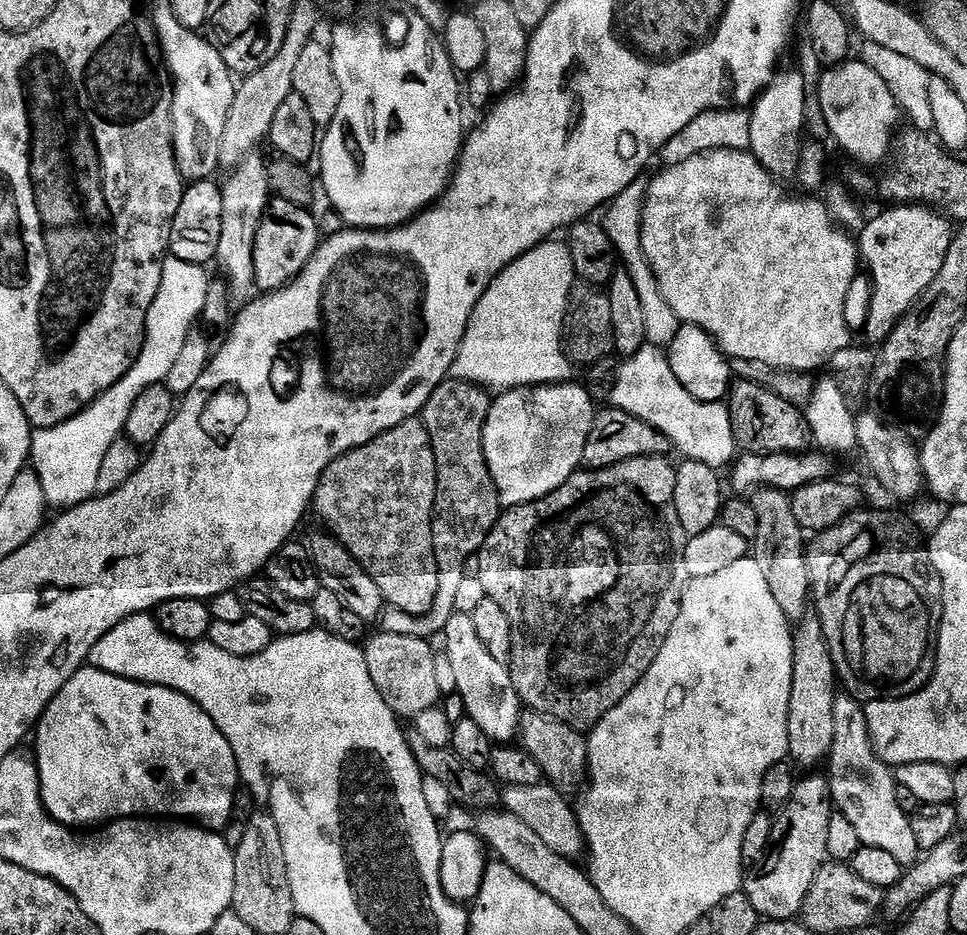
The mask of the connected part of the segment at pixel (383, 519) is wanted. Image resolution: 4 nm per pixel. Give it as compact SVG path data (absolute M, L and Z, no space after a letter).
M413 418L402 422L396 428L391 428L389 432L384 432L378 438L374 438L366 446L358 446L350 450L345 456L339 456L322 474L322 478L316 487L316 499L314 501L314 512L324 519L323 527L331 535L350 550L353 558L367 570L370 578L378 582L378 590L382 590L385 601L391 607L405 611L406 614L414 616L425 616L434 606L434 598L438 594L438 566L436 565L436 551L434 550L434 534L432 533L432 517L436 515L436 487L438 486L438 474L436 473L436 463L434 462L434 450L432 449L432 435L426 430L423 419Z

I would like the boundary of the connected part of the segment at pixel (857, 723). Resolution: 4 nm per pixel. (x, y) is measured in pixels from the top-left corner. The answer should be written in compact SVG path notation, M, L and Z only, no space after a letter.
M847 694L837 695L834 722L834 746L830 757L833 805L839 815L850 818L863 847L878 846L878 850L887 850L891 856L898 858L900 864L915 865L922 849L918 846L918 838L914 838L911 819L902 806L898 806L893 769L883 764L874 750L870 730L866 726L864 704Z

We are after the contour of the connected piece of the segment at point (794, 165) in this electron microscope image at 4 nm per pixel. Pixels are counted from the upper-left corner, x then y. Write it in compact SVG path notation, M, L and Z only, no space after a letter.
M784 70L776 73L768 87L756 98L750 113L750 151L752 155L776 179L784 182L788 182L790 178L795 179L804 147L802 132L806 122L806 82L803 76L798 72L784 72Z

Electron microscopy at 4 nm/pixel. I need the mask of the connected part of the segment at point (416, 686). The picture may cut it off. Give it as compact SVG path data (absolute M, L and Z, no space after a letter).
M381 631L377 635L367 641L364 657L366 666L370 666L374 686L378 686L378 694L386 698L386 706L390 706L390 710L400 718L415 718L437 707L441 703L442 693L438 686L437 653L432 652L433 645L429 641L406 638L402 634Z

